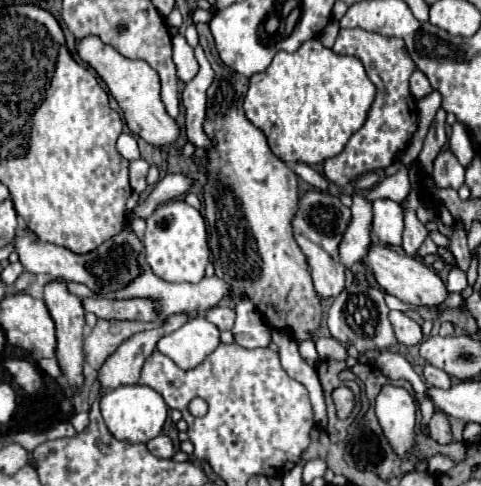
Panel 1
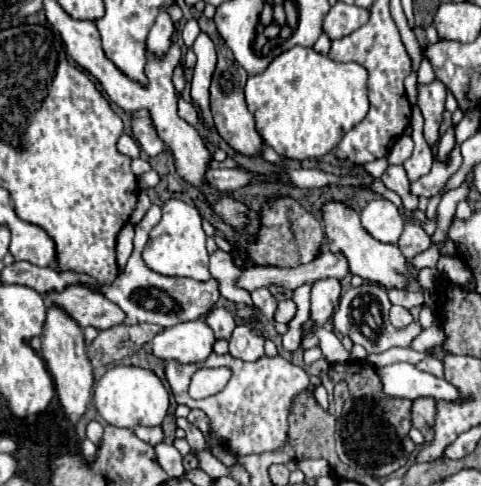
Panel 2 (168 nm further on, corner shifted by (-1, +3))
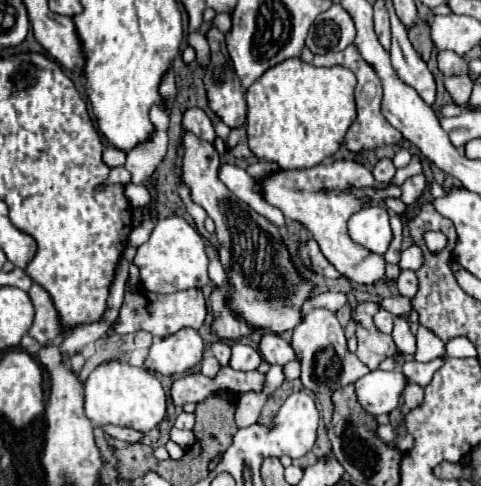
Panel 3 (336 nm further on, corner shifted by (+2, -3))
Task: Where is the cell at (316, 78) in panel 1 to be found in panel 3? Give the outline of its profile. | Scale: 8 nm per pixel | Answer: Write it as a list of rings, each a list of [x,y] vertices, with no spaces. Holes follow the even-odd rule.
[[[289,58],[273,68],[269,68],[251,88],[247,90],[247,144],[251,152],[259,160],[275,162],[279,168],[313,168],[321,164],[325,158],[333,156],[343,138],[349,130],[353,118],[357,116],[355,110],[355,74],[343,66],[331,68],[317,68],[313,64],[303,62],[301,58]]]

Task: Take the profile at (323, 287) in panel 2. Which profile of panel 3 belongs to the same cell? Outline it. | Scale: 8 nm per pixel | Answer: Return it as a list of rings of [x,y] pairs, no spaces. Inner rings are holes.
[[[315,308],[305,314],[303,322],[293,330],[291,348],[295,350],[297,360],[301,362],[301,384],[313,394],[335,392],[347,384],[357,382],[369,372],[369,368],[347,348],[345,332],[337,316],[325,308]]]

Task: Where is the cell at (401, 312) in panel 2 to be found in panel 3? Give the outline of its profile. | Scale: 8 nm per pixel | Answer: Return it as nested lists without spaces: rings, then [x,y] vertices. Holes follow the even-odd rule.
[[[379,310],[379,312],[373,316],[373,322],[375,322],[375,326],[377,326],[381,332],[391,334],[391,330],[393,330],[393,316],[391,316],[389,312]]]

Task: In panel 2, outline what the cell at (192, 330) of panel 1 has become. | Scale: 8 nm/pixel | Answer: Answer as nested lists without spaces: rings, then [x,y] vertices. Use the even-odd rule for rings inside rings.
[[[202,320],[182,322],[170,328],[164,328],[152,340],[154,356],[162,360],[178,362],[204,362],[212,354],[216,338],[212,328]]]

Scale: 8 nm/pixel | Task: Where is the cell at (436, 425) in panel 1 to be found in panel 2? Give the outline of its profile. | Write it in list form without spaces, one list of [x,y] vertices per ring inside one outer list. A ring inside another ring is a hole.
[[[416,398],[412,406],[412,424],[424,434],[426,442],[434,438],[434,418],[436,402],[432,398]]]

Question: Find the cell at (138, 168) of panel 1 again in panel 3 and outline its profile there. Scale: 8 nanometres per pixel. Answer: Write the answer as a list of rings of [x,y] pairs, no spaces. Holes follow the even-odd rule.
[[[123,166],[111,168],[107,182],[109,182],[109,184],[121,184],[121,186],[125,186],[125,184],[129,182],[129,172],[127,172]]]

